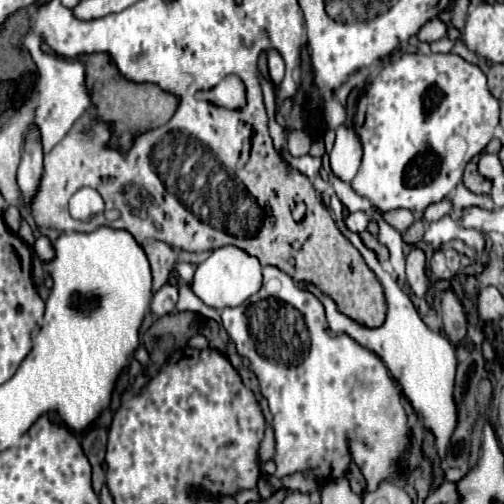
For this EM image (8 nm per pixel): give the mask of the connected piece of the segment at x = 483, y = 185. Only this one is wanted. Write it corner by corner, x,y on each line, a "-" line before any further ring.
470,161
466,165
466,171
464,171
464,185
472,191
472,193
482,193
486,195
490,191
490,181
484,179
480,173
478,173
478,167
476,167
476,161

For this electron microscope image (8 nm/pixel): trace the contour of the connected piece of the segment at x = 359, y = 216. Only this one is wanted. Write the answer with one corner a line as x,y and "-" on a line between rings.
358,211
358,213
348,215
344,223
346,223
346,227
348,227
350,231
354,231
354,233
362,233
362,231
366,229
366,225
368,225
368,215
366,215
364,211

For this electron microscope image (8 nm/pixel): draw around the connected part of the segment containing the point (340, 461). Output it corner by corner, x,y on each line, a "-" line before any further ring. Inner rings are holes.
264,267
264,285
262,289
252,295
246,303
238,305
238,307
228,307
228,309
222,309
220,311
220,317
222,317
222,325
224,325
224,331
228,333
228,337
234,341
236,345
236,351
238,355
242,357
248,357
250,363
252,363
252,371
254,375
260,379
260,387
262,387
262,395
268,399
268,405
270,405
270,413
274,417
274,433
276,433
276,465
278,465
278,471
276,471
276,477
278,479
284,479
288,475
294,475
294,473
310,473
316,483
320,487
332,483
334,479
340,479
346,475
350,463
356,463
366,479
366,491
376,491
378,485
386,479
392,479
396,477
396,467
400,465
402,457
404,457
404,451
408,447
408,419
406,419
406,413
404,413
404,405
402,405
402,395
400,391
396,389
396,385
392,383
392,377
390,373
384,369
384,363
382,359
378,359
378,355
374,355
372,351
366,351
364,347
358,347
358,343
354,343
354,339
350,339
348,335
336,335
334,339
330,339
328,331
326,331
326,317
324,317
324,307
322,303
308,291
302,291
296,287
296,283
286,275
282,273
280,269
276,267

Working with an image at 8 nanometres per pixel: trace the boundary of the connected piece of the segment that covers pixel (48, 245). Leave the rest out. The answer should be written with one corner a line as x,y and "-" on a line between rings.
40,235
34,241
34,251
36,251
36,255
40,257
42,263
50,263
54,259
54,245
52,245
50,237
46,237
46,235

